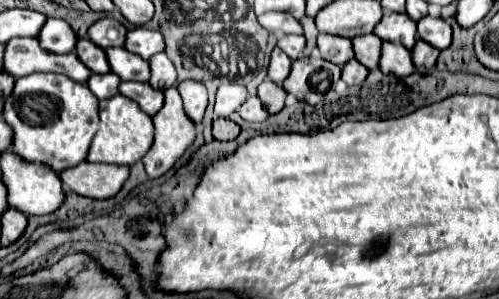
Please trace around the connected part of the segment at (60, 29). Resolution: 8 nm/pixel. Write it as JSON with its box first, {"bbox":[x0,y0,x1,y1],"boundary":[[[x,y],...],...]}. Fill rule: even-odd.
{"bbox":[37,19,77,53],"boundary":[[[47,19],[37,35],[39,45],[49,53],[71,53],[77,41],[77,35],[63,19]]]}

